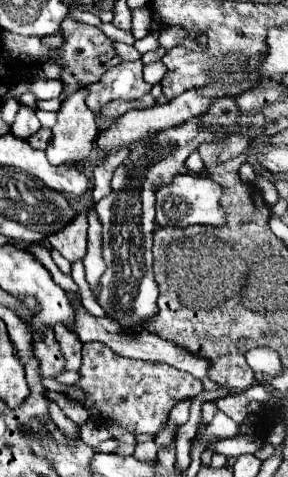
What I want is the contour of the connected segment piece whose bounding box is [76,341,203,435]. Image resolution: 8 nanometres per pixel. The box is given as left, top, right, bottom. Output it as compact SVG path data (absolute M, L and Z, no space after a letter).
M98 341L82 347L80 375L82 379L76 383L76 387L84 389L86 407L96 403L102 409L104 419L122 423L130 433L157 435L162 431L170 409L180 399L192 399L203 390L202 381L184 371L172 369L164 363L138 361L116 355L112 349Z

